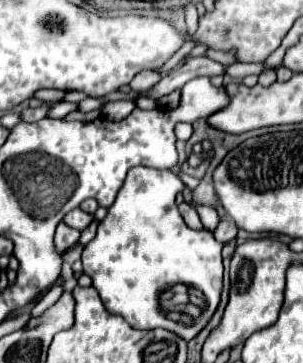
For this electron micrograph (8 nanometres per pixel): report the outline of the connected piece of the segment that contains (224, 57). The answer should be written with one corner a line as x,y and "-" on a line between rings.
209,49
205,55
210,59
223,64
233,64
236,62
235,51
222,52

